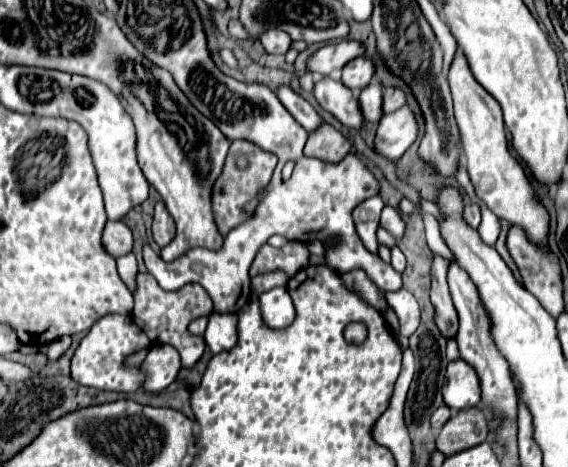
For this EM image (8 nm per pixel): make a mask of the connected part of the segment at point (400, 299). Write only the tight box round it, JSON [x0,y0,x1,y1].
[386,288,420,336]

